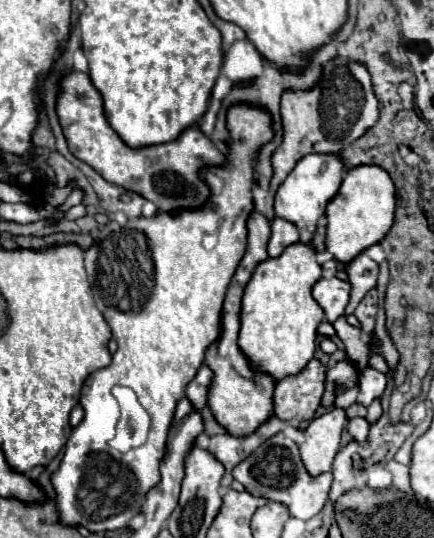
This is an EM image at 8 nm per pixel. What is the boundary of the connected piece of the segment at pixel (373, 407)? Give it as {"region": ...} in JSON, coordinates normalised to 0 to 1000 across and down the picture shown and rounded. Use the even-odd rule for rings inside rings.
{"region":[[[864,738],[859,745],[855,745],[855,753],[846,757],[846,771],[841,771],[841,779],[850,783],[850,790],[859,790],[859,786],[869,786],[873,783],[873,775],[882,771],[882,757],[878,757],[878,738]]]}

